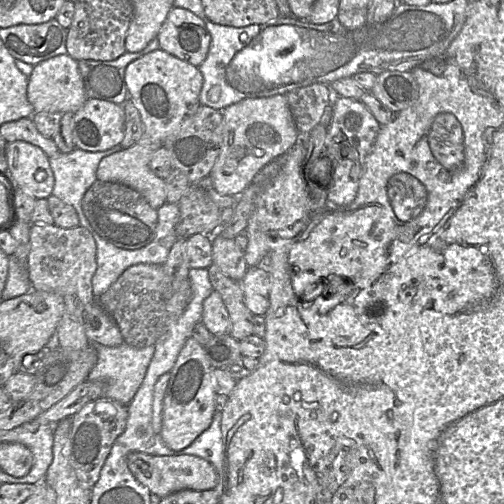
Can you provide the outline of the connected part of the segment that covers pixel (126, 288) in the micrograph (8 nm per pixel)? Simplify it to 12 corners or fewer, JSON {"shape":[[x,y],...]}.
{"shape":[[128,267],[96,301],[124,343],[155,345],[186,309],[189,279]]}

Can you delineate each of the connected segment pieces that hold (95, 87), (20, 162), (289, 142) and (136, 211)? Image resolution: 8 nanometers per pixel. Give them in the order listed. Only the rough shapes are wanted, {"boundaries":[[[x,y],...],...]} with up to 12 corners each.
{"boundaries":[[[159,48],[115,60],[78,60],[86,97],[123,105],[127,65]],[[7,142],[7,171],[18,188],[47,199],[54,174],[44,151]],[[286,95],[223,111],[209,174],[239,196],[302,139]],[[96,180],[82,211],[105,241],[135,250],[158,212],[136,190]]]}

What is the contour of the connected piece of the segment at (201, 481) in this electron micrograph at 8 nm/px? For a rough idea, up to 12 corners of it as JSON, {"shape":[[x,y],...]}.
{"shape":[[130,452],[133,476],[161,498],[214,489],[218,473],[193,455]]}

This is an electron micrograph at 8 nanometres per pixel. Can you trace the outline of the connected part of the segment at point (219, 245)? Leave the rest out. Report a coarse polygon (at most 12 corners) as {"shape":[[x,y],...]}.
{"shape":[[211,238],[213,263],[232,280],[249,268],[234,239]]}

